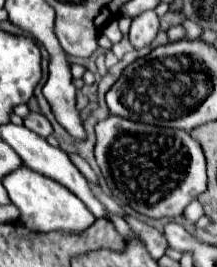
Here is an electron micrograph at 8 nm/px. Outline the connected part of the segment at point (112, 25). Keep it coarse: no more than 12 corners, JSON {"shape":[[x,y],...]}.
{"shape":[[118,19],[109,21],[102,33],[112,44],[121,41]]}

